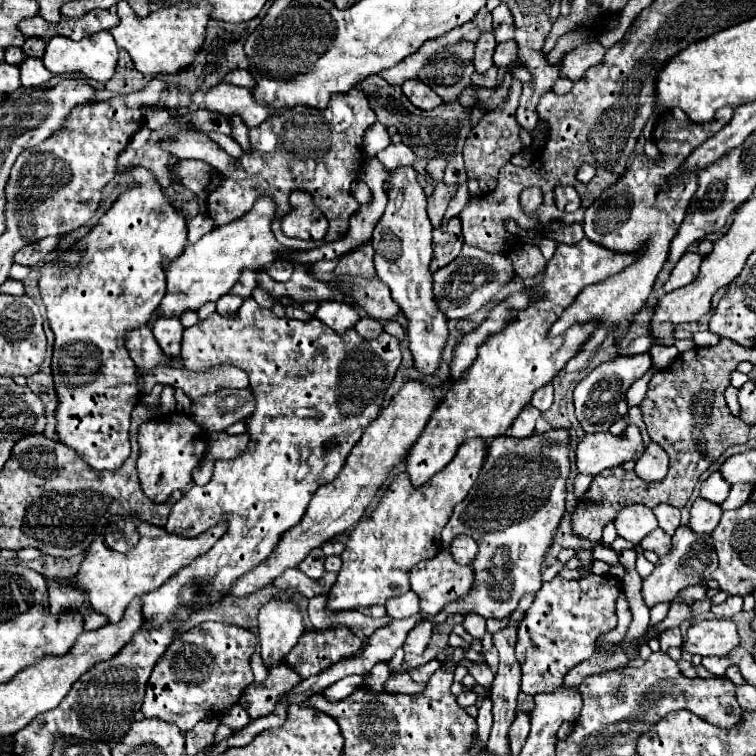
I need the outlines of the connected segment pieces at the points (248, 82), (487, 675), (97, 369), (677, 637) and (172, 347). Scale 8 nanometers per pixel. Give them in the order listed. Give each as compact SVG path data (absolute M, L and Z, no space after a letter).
M235 69L235 71L231 71L225 77L225 81L233 83L233 85L239 85L239 87L247 87L247 89L251 89L251 85L255 85L255 79L253 79L251 71L247 71L247 69Z
M471 665L469 667L469 673L475 677L475 681L479 683L479 685L483 685L483 687L489 687L491 683L493 683L493 679L495 679L495 675L491 673L491 669L487 667L487 665Z
M141 167L135 173L135 181L139 181L139 187L119 195L113 207L93 227L93 231L75 243L75 247L67 251L59 263L45 265L39 277L47 319L55 333L51 369L59 401L55 409L57 437L61 443L75 449L83 461L97 471L115 471L129 457L131 411L139 403L141 391L137 385L135 363L131 361L125 347L125 335L133 329L149 325L167 287L163 263L171 263L175 257L179 257L179 253L183 253L187 245L185 221L179 217L179 213L175 213L175 209L171 209L171 201L163 197L159 185L153 179L153 173Z
M677 627L663 631L661 637L659 637L659 643L661 643L661 651L667 651L669 647L681 647L681 645L683 645L681 631L679 631Z
M161 315L153 323L153 335L155 335L157 343L171 357L177 357L181 353L183 331L185 331L185 327L181 325L179 317L163 317Z

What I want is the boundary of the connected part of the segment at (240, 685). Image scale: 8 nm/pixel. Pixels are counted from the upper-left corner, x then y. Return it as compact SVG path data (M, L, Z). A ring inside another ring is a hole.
M201 623L185 633L181 633L163 657L159 657L143 701L143 715L157 717L175 723L181 733L193 729L199 721L221 713L223 709L235 705L243 689L253 683L253 671L249 667L249 657L255 651L255 637L251 631L239 625Z

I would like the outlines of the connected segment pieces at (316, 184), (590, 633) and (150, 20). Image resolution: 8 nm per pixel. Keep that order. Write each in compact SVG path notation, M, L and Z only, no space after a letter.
M355 88L349 93L333 94L330 101L336 99L343 99L343 103L347 103L347 115L343 113L343 133L335 127L329 106L328 109L315 109L307 105L295 105L271 115L259 127L249 129L251 147L247 151L243 149L243 155L237 159L211 139L198 141L198 131L194 129L181 129L179 133L173 133L171 141L165 143L165 149L179 159L201 159L223 177L221 184L207 197L207 213L215 227L221 227L227 221L247 213L247 209L251 209L255 199L261 195L273 195L275 201L279 201L279 215L285 215L289 205L287 193L301 189L313 197L313 203L329 221L323 243L337 241L339 235L347 231L351 213L359 209L359 203L351 197L349 187L357 175L363 133L377 119L367 105L365 95Z
M561 575L547 581L539 593L535 593L535 601L525 613L519 631L517 631L517 657L521 663L521 685L549 685L549 693L561 687L565 673L575 667L579 661L589 659L595 653L595 641L601 633L607 633L617 627L615 603L621 595L621 581L611 575L593 575L581 579L563 579Z
M119 1L117 15L121 23L113 27L109 33L113 35L117 47L125 49L131 55L137 71L145 75L177 73L193 63L195 53L205 41L205 27L209 21L209 13L211 13L211 5L199 5L189 9L163 7L149 13L147 17L137 17L133 9L127 5L127 1Z

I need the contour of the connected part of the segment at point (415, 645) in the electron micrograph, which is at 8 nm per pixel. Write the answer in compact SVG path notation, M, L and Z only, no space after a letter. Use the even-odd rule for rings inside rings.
M421 619L409 633L407 633L407 639L403 643L403 651L405 653L415 653L415 655L421 655L429 643L429 637L431 637L431 631L433 631L433 623L429 619Z

